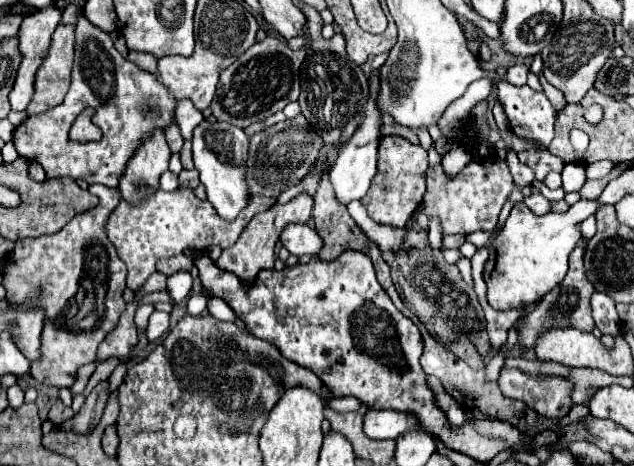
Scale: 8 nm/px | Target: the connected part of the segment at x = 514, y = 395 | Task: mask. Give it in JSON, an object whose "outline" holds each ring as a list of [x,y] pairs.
{"outline":[[[502,369],[498,387],[510,399],[522,399],[542,417],[564,417],[570,407],[570,379],[562,377],[532,377],[518,369]]]}

